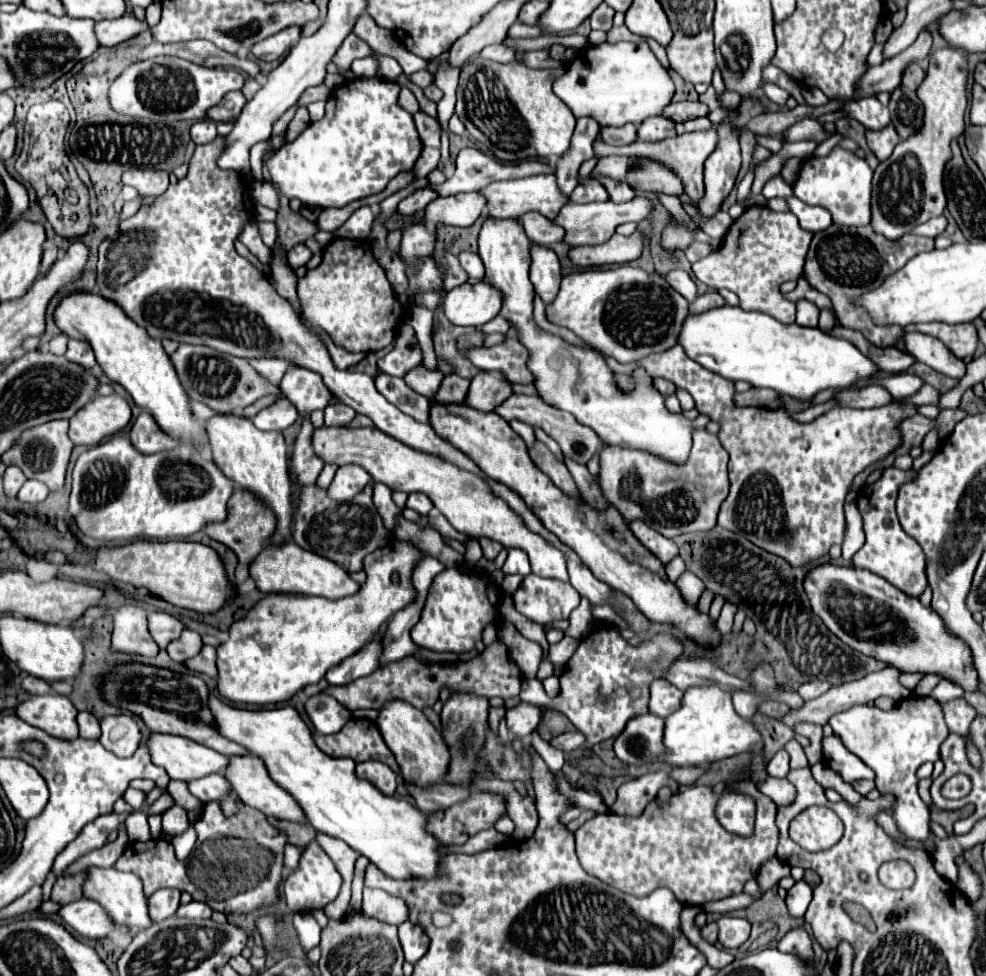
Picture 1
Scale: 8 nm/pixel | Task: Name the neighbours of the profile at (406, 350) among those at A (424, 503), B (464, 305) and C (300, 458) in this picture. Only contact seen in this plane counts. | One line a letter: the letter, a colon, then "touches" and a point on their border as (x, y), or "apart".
A: apart
B: apart
C: apart

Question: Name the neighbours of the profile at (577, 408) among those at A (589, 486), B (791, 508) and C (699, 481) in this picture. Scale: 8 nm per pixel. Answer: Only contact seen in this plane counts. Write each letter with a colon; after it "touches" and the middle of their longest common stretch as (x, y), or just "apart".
A: apart
B: touches (643, 369)
C: touches (659, 454)

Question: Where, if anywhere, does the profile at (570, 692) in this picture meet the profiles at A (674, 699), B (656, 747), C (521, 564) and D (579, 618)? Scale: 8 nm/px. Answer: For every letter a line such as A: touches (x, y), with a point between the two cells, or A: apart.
A: touches (648, 692)
B: touches (627, 722)
C: apart
D: touches (588, 632)

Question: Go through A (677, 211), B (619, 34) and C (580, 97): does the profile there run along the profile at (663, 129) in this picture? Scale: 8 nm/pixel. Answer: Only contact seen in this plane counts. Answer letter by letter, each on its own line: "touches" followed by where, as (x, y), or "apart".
A: apart
B: apart
C: touches (648, 117)

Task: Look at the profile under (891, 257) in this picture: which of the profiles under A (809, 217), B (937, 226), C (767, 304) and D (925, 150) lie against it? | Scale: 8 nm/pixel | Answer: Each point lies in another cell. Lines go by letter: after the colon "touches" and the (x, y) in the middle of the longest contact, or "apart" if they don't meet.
A: touches (822, 230)
B: touches (923, 236)
C: touches (806, 254)
D: touches (885, 236)

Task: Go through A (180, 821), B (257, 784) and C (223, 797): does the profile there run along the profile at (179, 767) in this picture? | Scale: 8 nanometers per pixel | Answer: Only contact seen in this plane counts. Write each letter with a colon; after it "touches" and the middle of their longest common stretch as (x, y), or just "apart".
A: apart
B: touches (227, 765)
C: touches (206, 776)

